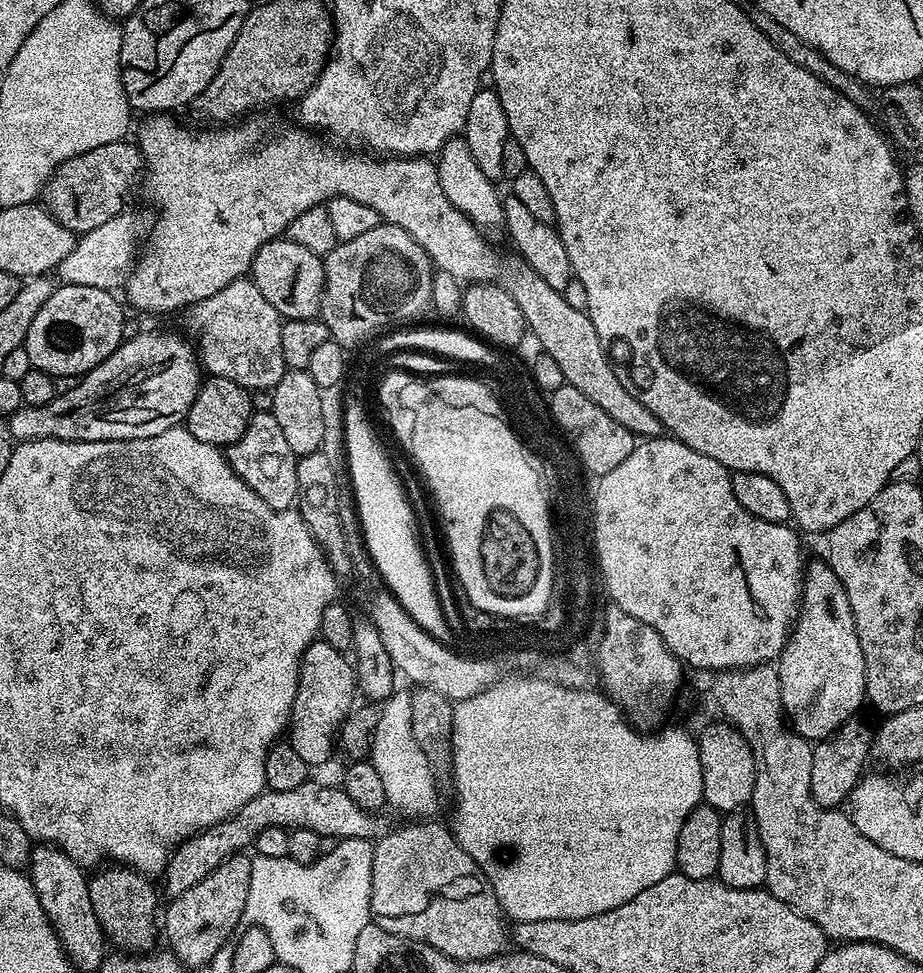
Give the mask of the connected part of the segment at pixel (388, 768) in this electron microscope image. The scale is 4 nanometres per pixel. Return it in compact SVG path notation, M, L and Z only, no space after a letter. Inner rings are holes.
M393 694L383 701L378 726L372 739L370 762L381 775L388 804L406 813L430 812L436 806L436 790L432 787L434 773L429 760L416 747L412 737L411 695Z

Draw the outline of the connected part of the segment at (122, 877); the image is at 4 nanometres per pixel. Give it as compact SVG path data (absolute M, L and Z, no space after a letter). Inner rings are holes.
M104 866L91 873L88 889L90 890L90 906L94 906L94 914L102 926L105 937L117 944L117 949L128 954L144 954L153 947L158 940L158 908L156 912L156 892L147 875L137 872L127 866Z

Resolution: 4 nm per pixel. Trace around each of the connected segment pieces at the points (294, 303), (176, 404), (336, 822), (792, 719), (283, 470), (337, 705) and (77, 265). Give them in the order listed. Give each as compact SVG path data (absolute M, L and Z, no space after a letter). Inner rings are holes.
M287 238L266 242L252 263L252 283L262 290L262 298L278 310L284 320L315 320L320 314L320 303L324 297L324 261L306 246Z
M140 332L137 336L131 336L120 343L114 354L110 354L110 358L79 377L74 390L59 393L46 406L25 406L18 409L7 421L11 439L16 442L42 438L86 442L133 440L161 436L166 430L183 425L202 383L202 365L195 347L183 335L180 337L167 336L164 332Z
M310 778L302 786L294 786L294 790L268 788L260 792L258 798L250 798L250 802L246 802L246 806L242 806L242 810L238 810L230 818L209 828L203 828L197 836L191 836L176 848L162 873L167 895L180 896L190 890L190 886L198 886L202 878L214 874L214 870L218 870L222 862L232 856L247 853L255 845L258 834L262 834L262 830L269 826L289 830L305 828L321 838L336 836L337 841L362 838L375 842L390 831L390 823L388 824L384 814L368 812L358 806L358 802L354 802L354 798L350 798L350 794L346 794L343 787L315 784L315 779Z
M823 559L816 560L807 565L804 576L804 587L802 589L802 599L800 601L800 610L796 614L796 623L792 625L792 633L788 636L786 646L781 650L778 657L778 663L775 665L776 673L780 679L780 689L782 690L782 706L784 707L784 715L791 728L801 736L804 740L815 742L825 740L828 736L833 736L838 729L848 720L853 719L857 715L856 712L860 708L860 703L865 703L864 695L864 655L862 654L862 646L858 642L858 630L854 626L854 614L850 610L850 598L846 598L846 590L842 586L842 582L838 582L838 574L834 574L834 570Z
M253 411L250 422L246 426L246 434L238 438L238 442L229 444L226 449L228 464L270 506L279 512L287 512L297 503L296 495L298 494L298 470L296 462L298 457L294 450L290 450L282 430L278 426L278 418L270 412Z
M321 638L313 640L300 659L298 690L294 694L292 719L286 729L287 743L292 745L302 762L316 766L331 758L332 747L335 749L338 744L340 723L352 711L355 696L358 696L358 687L353 661Z
M124 210L120 215L90 230L77 239L74 250L62 258L58 269L59 278L65 284L78 286L98 286L98 290L115 293L116 288L123 289L128 283L128 275L138 259L138 253L146 237L154 227L151 219L147 220L140 212Z

